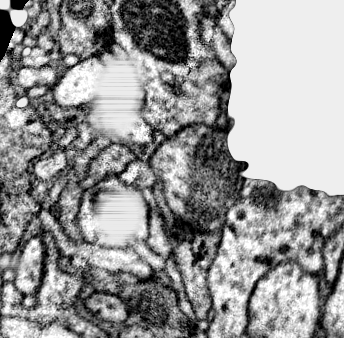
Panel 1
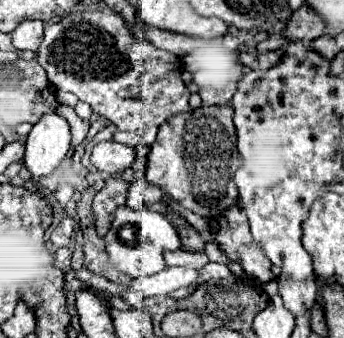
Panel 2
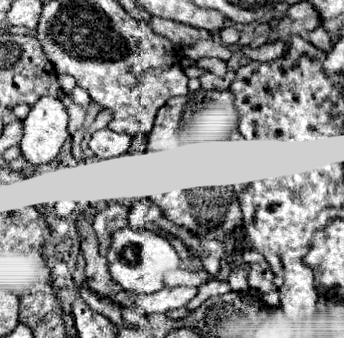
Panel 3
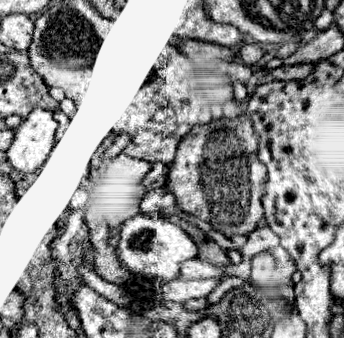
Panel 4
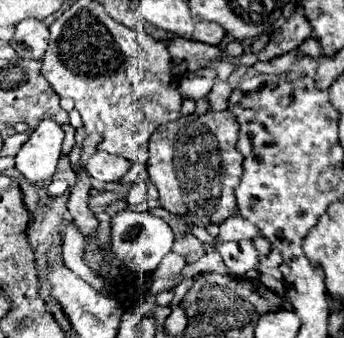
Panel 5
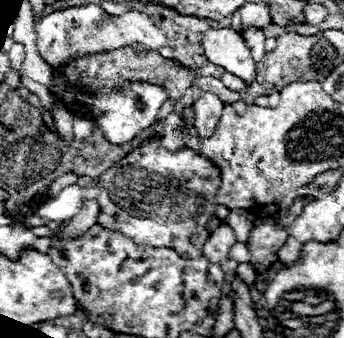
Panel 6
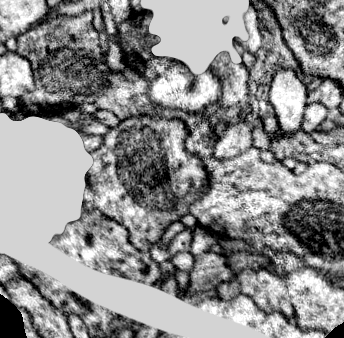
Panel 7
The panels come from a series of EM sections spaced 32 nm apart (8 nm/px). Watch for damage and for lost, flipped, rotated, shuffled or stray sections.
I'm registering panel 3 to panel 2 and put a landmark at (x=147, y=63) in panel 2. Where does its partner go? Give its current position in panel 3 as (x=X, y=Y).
(x=146, y=49)

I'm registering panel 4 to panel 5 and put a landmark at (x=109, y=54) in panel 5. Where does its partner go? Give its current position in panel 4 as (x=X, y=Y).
(x=91, y=46)

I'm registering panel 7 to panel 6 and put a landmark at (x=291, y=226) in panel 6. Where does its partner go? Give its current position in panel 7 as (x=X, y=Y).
(x=243, y=273)

